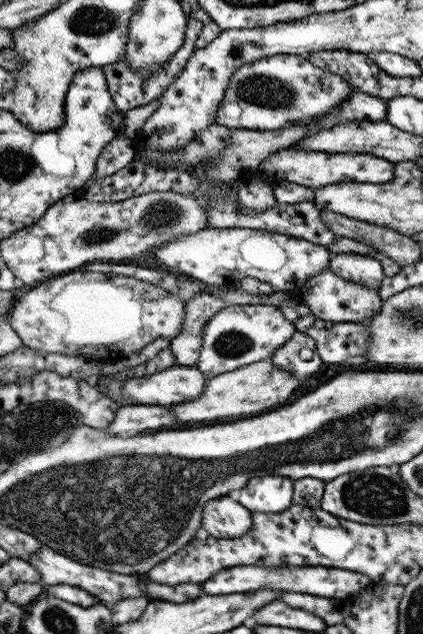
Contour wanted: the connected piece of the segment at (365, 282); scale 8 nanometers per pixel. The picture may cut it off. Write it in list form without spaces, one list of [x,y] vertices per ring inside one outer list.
[[[338,253],[332,255],[329,268],[334,274],[365,288],[379,289],[385,274],[382,263],[375,258],[356,253]]]

